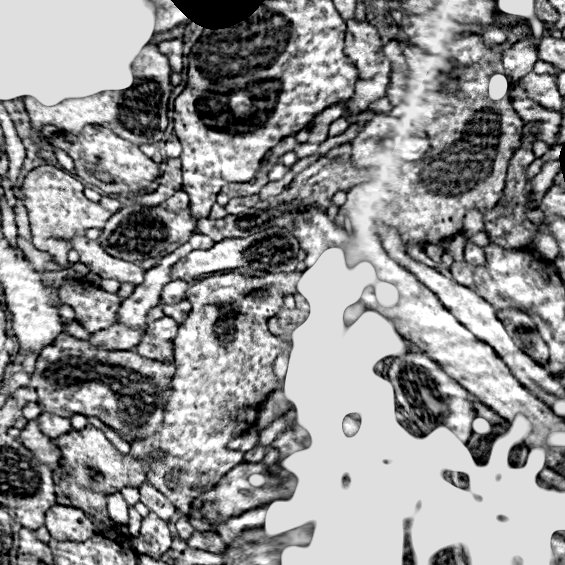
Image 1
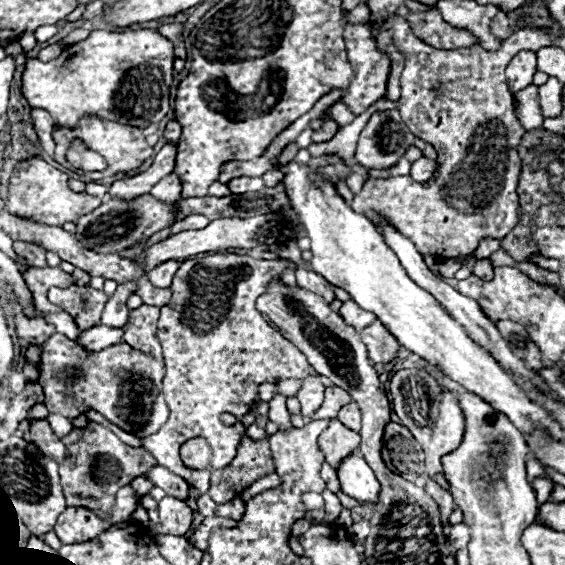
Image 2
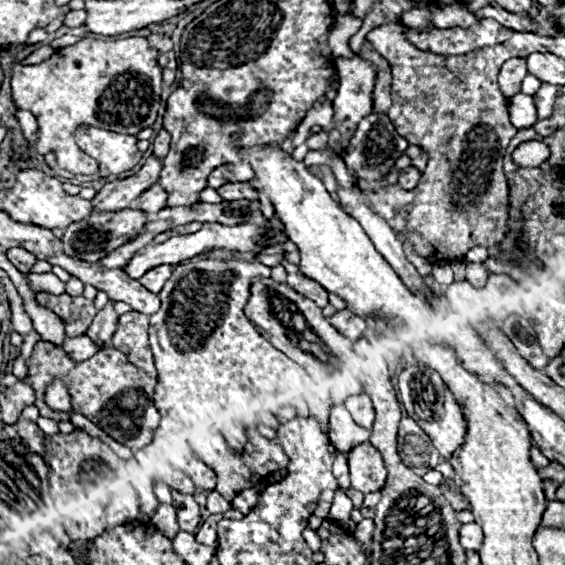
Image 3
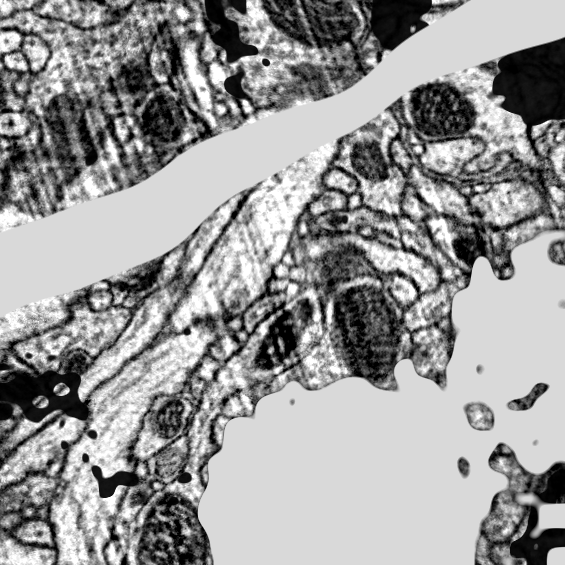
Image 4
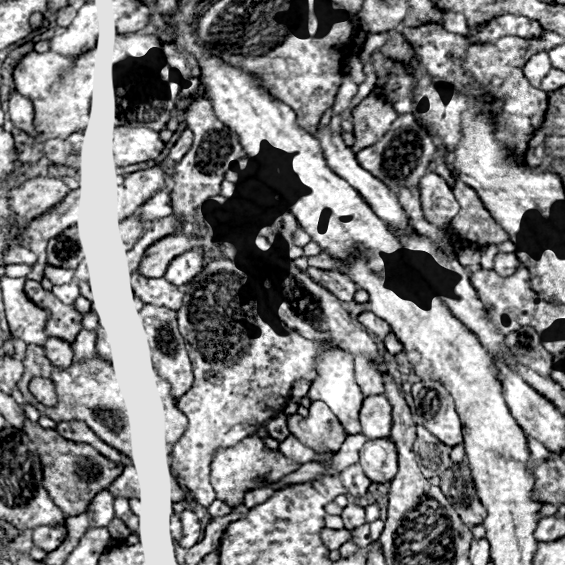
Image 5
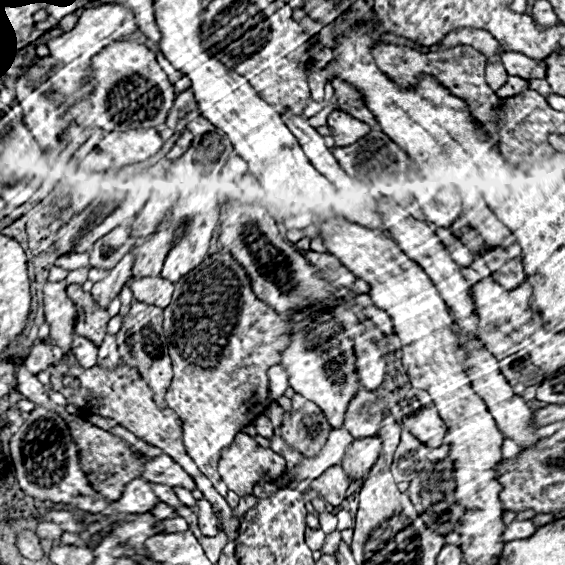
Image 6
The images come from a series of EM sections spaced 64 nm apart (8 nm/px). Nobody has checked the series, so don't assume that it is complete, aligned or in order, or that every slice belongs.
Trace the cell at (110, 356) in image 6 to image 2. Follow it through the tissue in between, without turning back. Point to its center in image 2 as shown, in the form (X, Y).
(116, 313)

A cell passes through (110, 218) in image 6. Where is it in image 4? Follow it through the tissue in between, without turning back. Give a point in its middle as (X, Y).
(442, 198)

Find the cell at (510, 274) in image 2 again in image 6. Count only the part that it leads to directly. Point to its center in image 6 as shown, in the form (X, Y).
(507, 326)

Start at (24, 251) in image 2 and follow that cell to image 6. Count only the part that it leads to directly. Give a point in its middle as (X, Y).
(72, 260)

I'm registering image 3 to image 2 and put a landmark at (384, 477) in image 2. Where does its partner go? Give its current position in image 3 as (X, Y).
(393, 472)

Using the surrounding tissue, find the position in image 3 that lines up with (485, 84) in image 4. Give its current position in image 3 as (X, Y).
(86, 67)

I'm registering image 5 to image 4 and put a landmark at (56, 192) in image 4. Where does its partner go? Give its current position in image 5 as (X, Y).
(511, 222)

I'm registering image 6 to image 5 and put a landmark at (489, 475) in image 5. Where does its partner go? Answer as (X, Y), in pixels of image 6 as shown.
(465, 478)

